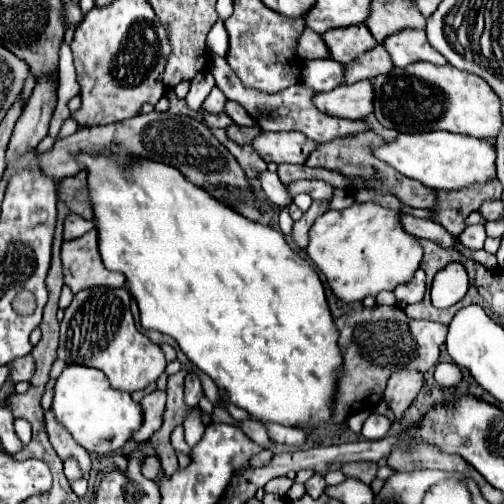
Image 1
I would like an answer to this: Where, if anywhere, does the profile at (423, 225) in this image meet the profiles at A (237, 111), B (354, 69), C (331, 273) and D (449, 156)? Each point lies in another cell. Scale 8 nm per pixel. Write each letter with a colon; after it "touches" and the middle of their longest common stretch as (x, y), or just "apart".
A: apart
B: apart
C: touches (404, 229)
D: apart

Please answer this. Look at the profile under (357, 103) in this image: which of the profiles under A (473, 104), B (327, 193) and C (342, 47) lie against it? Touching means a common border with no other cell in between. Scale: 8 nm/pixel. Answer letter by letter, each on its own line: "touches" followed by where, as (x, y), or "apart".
A: touches (373, 96)
B: apart
C: apart

